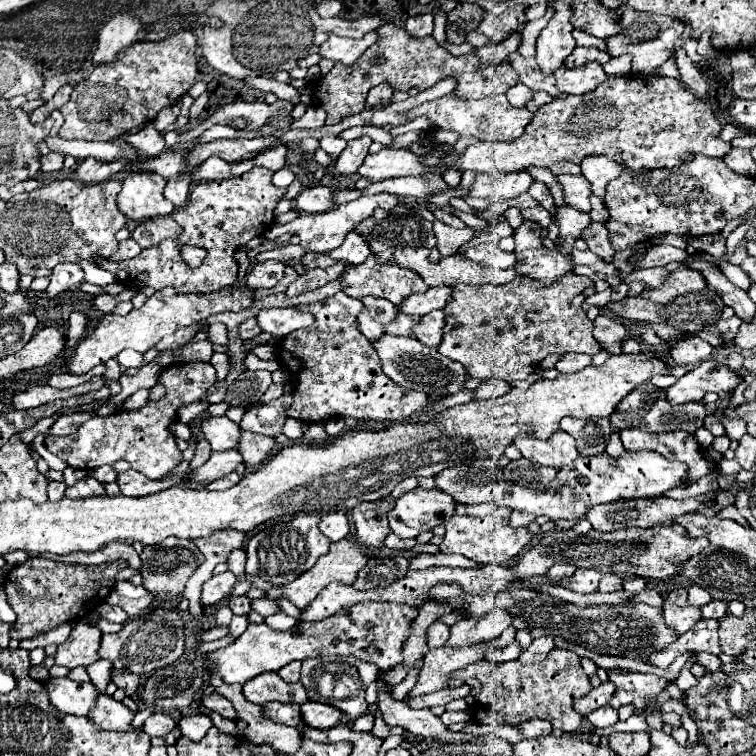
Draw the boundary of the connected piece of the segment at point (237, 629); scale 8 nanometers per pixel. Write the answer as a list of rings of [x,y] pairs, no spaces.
[[[235,615],[235,617],[231,619],[231,623],[229,623],[231,635],[233,635],[233,637],[239,637],[239,635],[241,635],[241,633],[247,629],[247,625],[249,625],[247,615]]]

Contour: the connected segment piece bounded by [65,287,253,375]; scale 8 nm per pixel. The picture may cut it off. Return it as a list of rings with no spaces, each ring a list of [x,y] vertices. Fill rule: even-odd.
[[[171,287],[155,291],[153,297],[147,299],[147,303],[141,309],[129,311],[125,317],[119,315],[103,315],[95,327],[79,341],[77,349],[73,351],[69,363],[67,363],[67,373],[71,375],[83,375],[97,367],[99,363],[105,363],[107,359],[117,357],[123,349],[135,349],[137,353],[149,351],[153,345],[157,345],[165,335],[175,333],[177,329],[191,325],[193,321],[203,321],[209,315],[217,315],[223,311],[239,311],[245,309],[253,303],[251,299],[251,289],[221,289],[215,293],[187,293],[179,295]]]

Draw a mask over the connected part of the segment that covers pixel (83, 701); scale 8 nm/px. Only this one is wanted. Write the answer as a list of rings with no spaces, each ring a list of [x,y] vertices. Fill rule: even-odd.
[[[67,677],[49,679],[47,695],[53,707],[65,715],[87,715],[97,699],[97,689],[93,683],[77,683]]]

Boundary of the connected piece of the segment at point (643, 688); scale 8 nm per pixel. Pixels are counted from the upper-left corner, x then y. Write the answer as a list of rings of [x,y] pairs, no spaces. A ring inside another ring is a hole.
[[[607,671],[609,681],[615,683],[615,693],[609,705],[619,709],[621,705],[629,705],[635,697],[657,695],[667,687],[667,679],[649,673],[631,673],[631,671]]]

